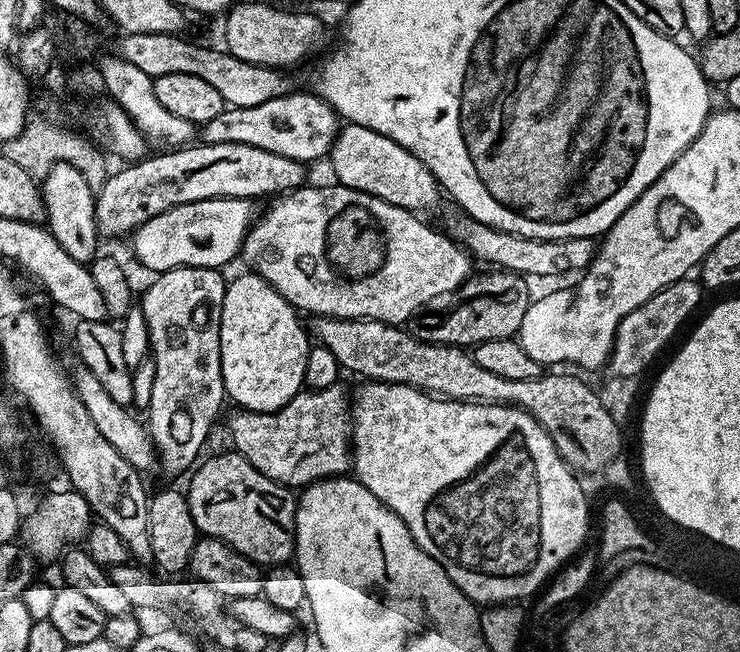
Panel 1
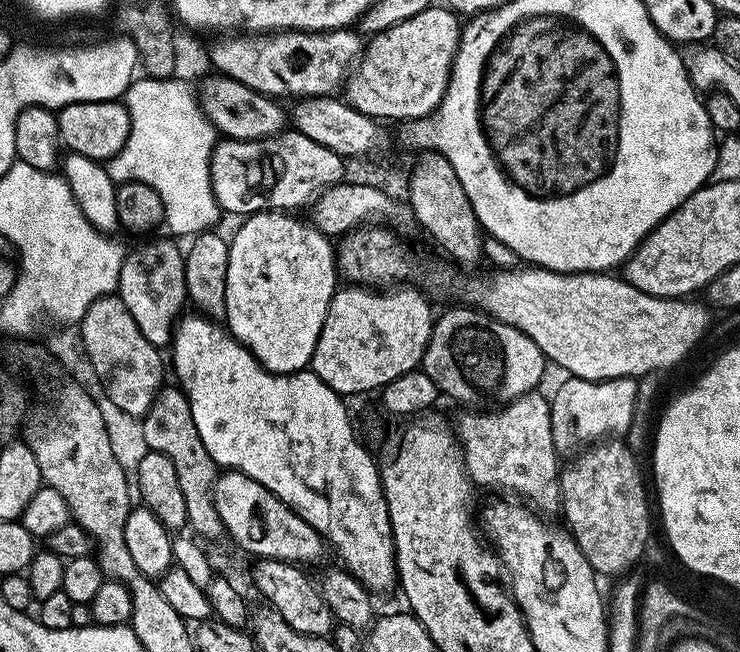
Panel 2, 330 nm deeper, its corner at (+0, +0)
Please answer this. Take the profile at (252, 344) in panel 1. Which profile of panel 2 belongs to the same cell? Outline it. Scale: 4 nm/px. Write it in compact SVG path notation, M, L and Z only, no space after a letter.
M284 210L255 212L230 236L228 246L223 315L226 327L242 347L254 354L256 361L266 371L277 374L303 372L311 365L326 310L338 287L336 248L333 241L322 235L315 224L307 219L299 220L296 216L299 215L289 214Z

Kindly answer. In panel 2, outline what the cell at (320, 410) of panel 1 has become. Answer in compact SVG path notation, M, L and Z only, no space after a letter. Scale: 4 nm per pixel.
M539 391L527 392L522 398L511 400L509 404L495 410L461 411L464 413L454 432L458 437L460 451L464 454L464 468L473 485L481 489L505 488L513 492L508 494L527 502L537 513L559 513L562 508L562 464L556 455L550 426L552 405L547 395L540 395Z

